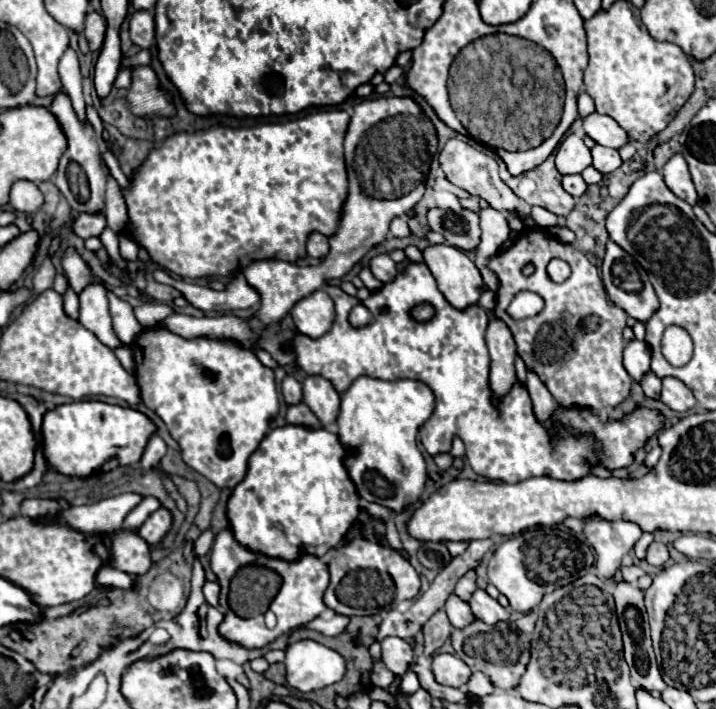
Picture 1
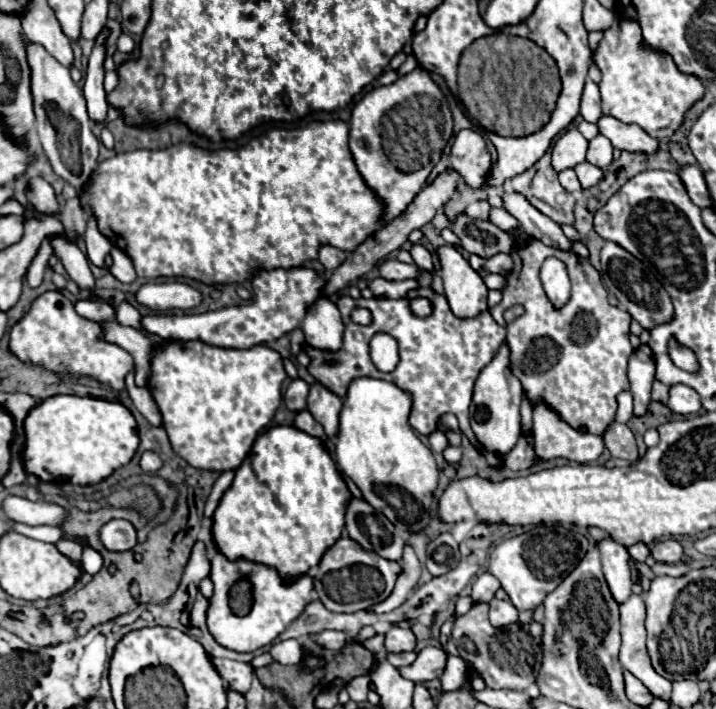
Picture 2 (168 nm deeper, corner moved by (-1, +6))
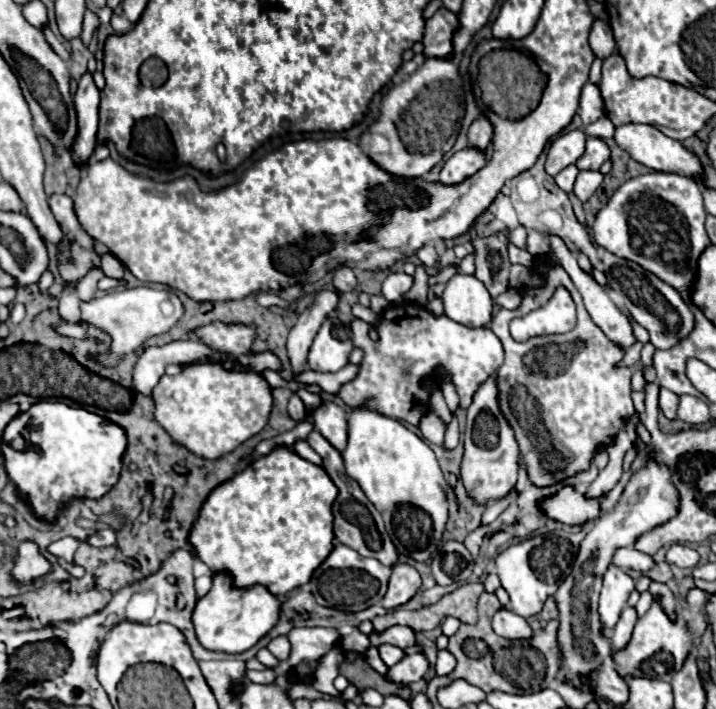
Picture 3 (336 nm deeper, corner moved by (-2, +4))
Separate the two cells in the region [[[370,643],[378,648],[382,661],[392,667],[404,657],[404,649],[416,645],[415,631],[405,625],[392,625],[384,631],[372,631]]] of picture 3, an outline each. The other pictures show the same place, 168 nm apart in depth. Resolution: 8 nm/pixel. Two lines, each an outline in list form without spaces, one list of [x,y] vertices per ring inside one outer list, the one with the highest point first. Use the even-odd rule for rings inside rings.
[[[392,625],[384,631],[372,631],[370,635],[370,643],[374,647],[382,644],[396,645],[399,649],[408,649],[416,645],[415,631],[405,625]]]
[[[382,644],[379,645],[378,651],[380,653],[380,657],[382,661],[386,663],[386,666],[392,667],[392,665],[396,665],[398,661],[402,660],[404,657],[404,650],[399,649],[396,645]]]

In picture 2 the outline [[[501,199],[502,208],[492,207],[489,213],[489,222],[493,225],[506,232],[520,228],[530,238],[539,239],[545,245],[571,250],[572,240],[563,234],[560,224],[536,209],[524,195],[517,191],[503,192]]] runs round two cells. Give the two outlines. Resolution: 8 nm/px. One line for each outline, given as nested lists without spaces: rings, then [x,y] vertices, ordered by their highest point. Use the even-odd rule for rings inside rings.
[[[517,191],[503,192],[501,199],[503,200],[502,208],[519,221],[521,231],[530,238],[539,239],[550,247],[571,250],[572,240],[563,234],[560,224],[536,209],[524,195]]]
[[[492,207],[490,211],[491,213],[489,213],[489,222],[499,227],[499,229],[509,232],[512,229],[515,230],[520,228],[519,221],[517,221],[513,215],[510,215],[506,209]]]

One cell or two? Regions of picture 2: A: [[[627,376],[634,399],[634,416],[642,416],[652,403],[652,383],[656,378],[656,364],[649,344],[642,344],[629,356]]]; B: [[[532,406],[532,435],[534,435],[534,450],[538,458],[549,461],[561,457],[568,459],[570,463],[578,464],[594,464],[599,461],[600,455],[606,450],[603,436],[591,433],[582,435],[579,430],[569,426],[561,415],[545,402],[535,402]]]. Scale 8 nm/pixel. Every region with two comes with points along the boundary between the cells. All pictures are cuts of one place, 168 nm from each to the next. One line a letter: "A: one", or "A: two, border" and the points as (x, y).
A: one
B: one

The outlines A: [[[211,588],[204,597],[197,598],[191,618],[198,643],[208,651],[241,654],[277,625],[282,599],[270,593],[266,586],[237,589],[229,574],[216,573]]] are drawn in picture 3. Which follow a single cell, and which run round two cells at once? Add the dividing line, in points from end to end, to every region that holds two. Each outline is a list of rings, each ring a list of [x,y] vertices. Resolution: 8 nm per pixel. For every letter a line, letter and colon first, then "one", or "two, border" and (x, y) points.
A: one

